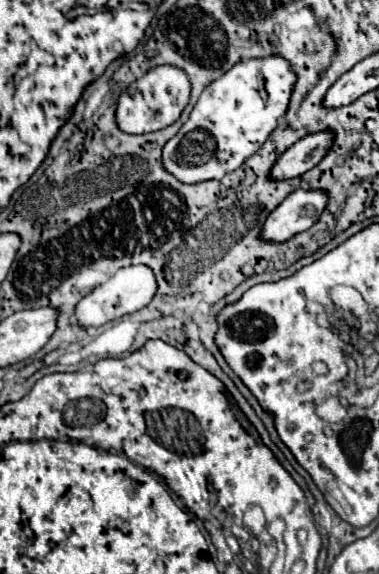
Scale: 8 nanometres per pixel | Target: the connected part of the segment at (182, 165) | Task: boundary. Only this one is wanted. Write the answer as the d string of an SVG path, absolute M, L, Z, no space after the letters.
M282 55L236 63L202 91L190 119L178 135L164 145L164 167L184 183L222 179L226 173L236 171L276 129L278 119L288 109L296 79L290 61Z

